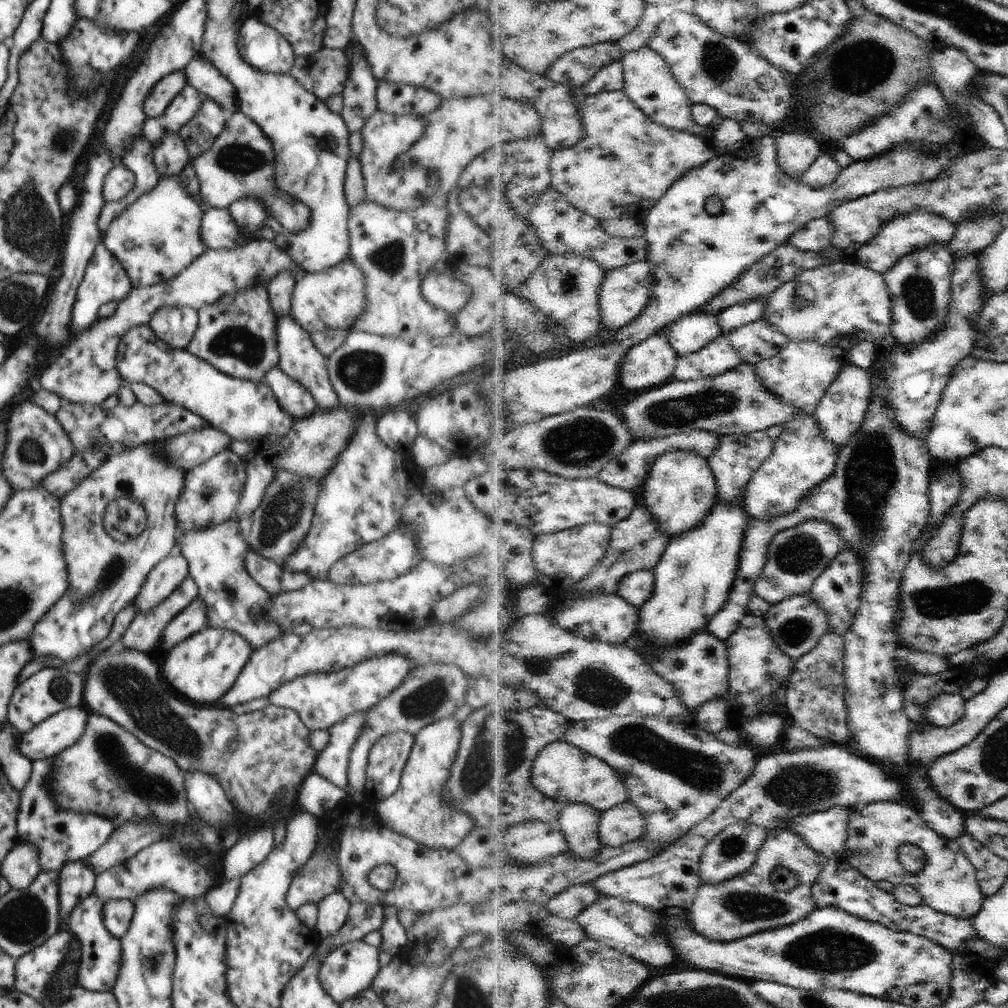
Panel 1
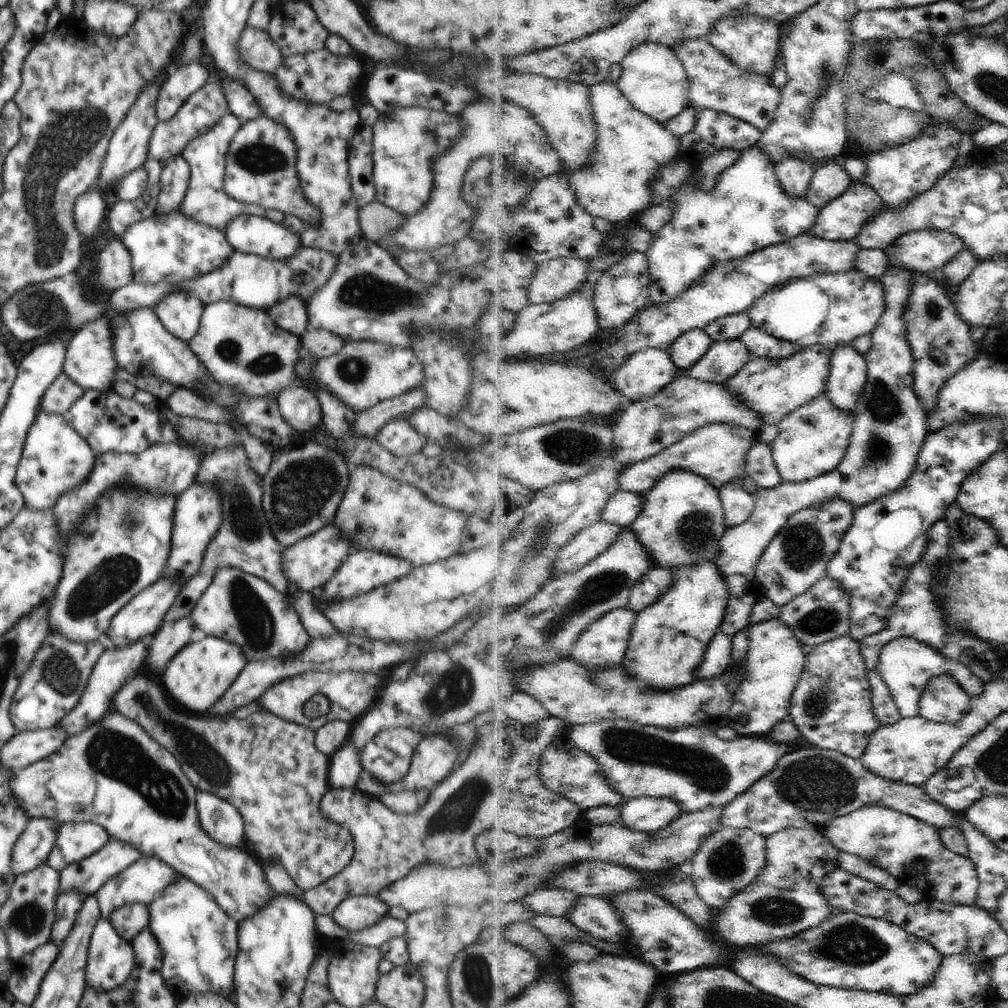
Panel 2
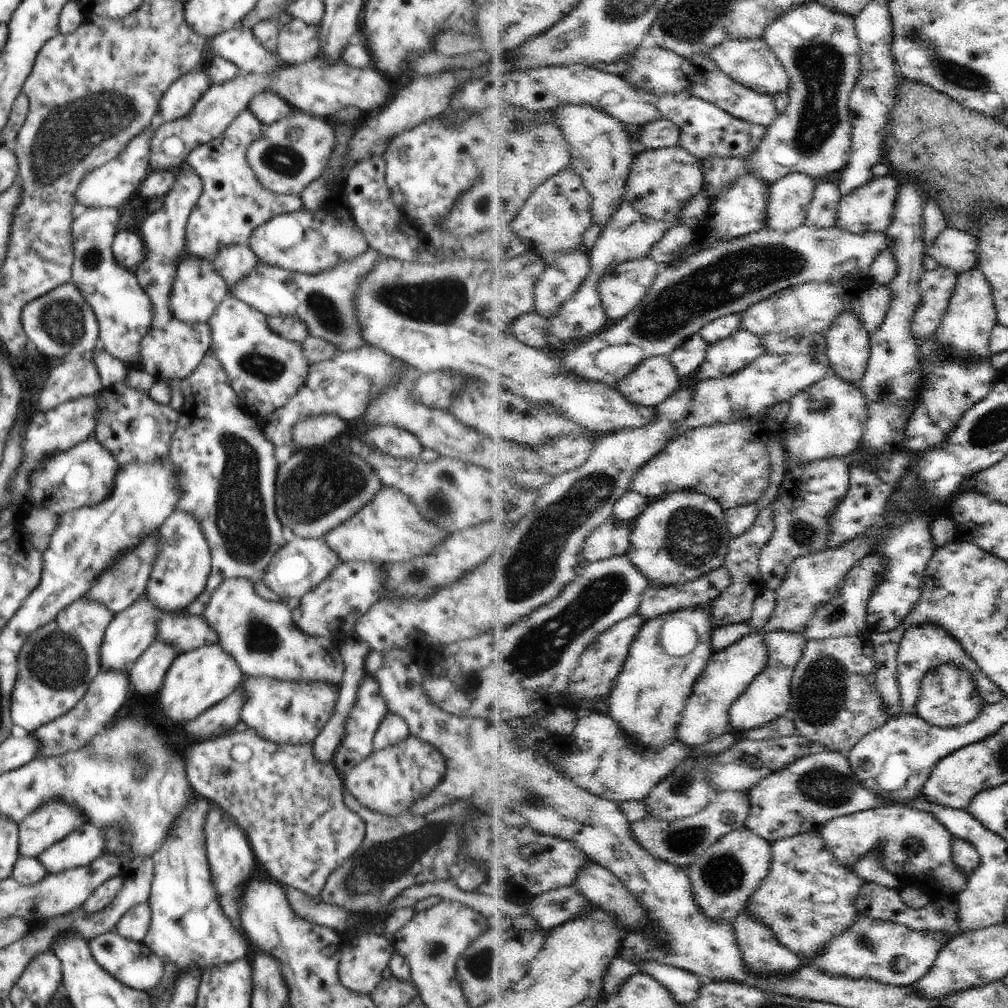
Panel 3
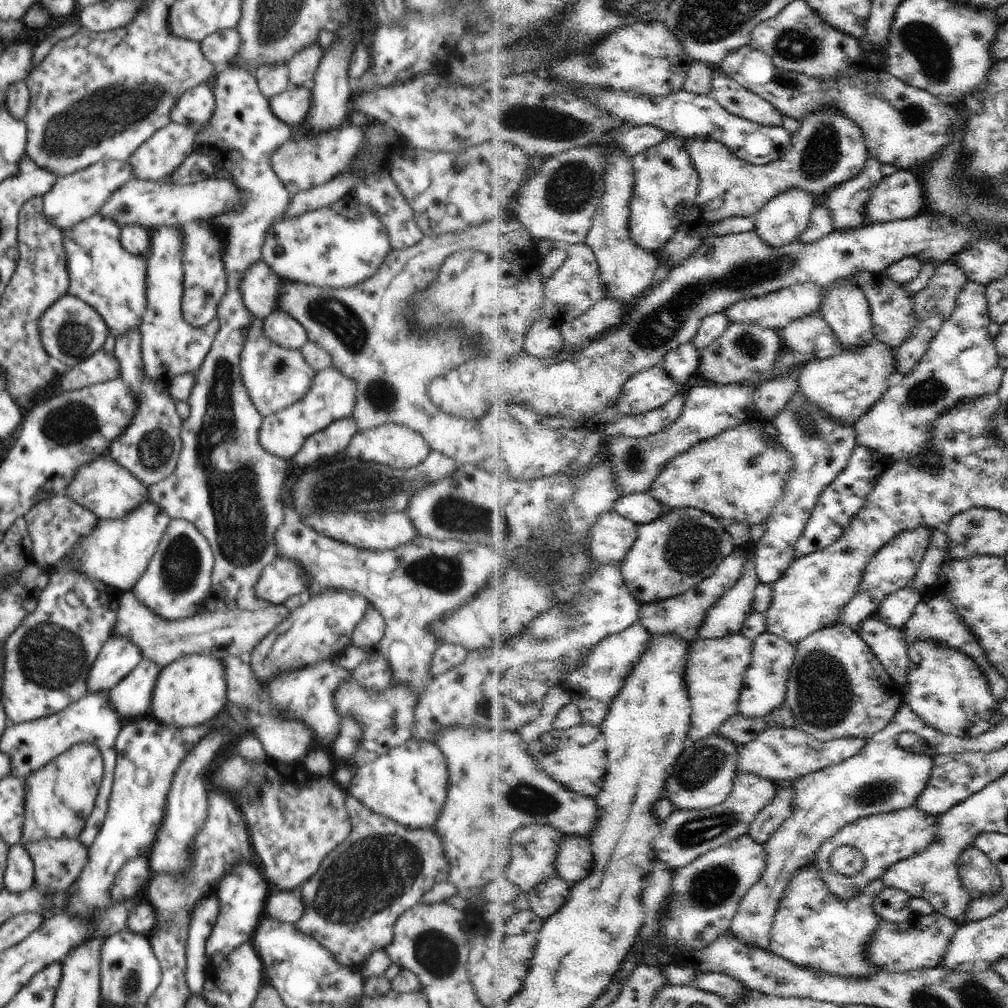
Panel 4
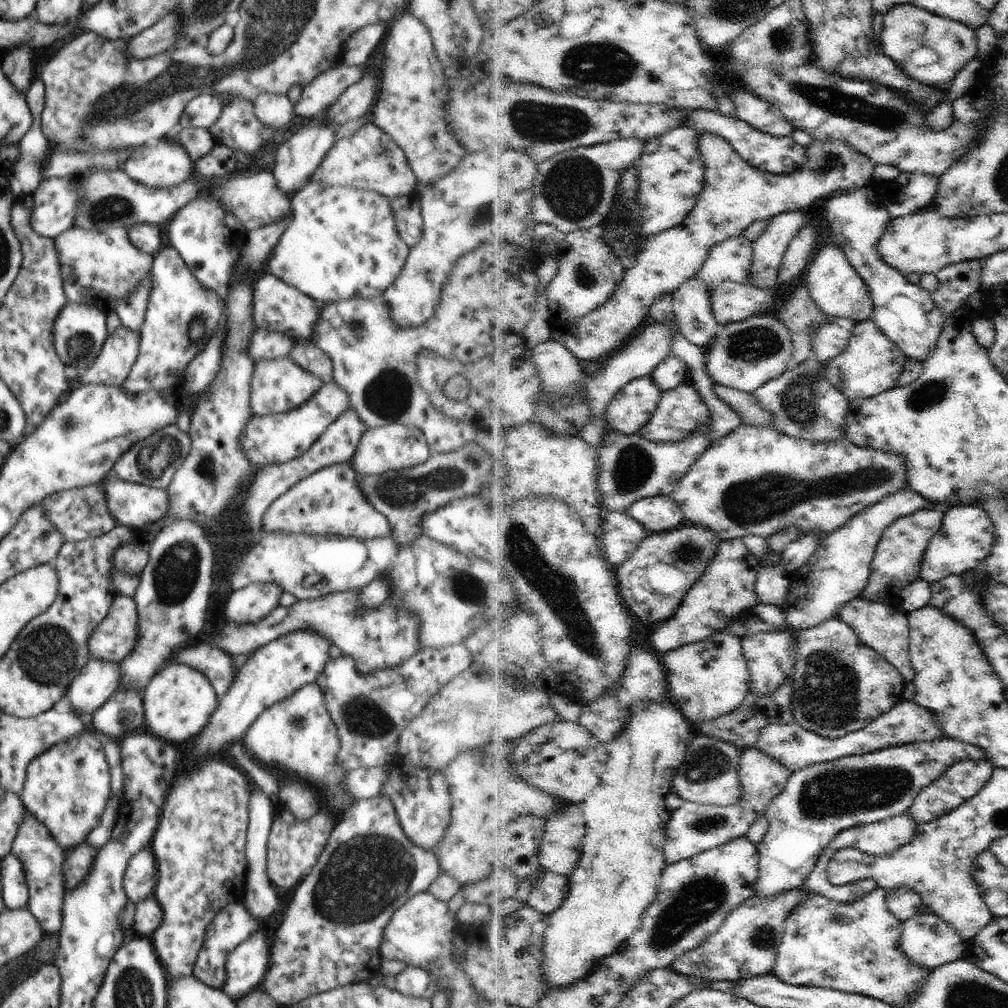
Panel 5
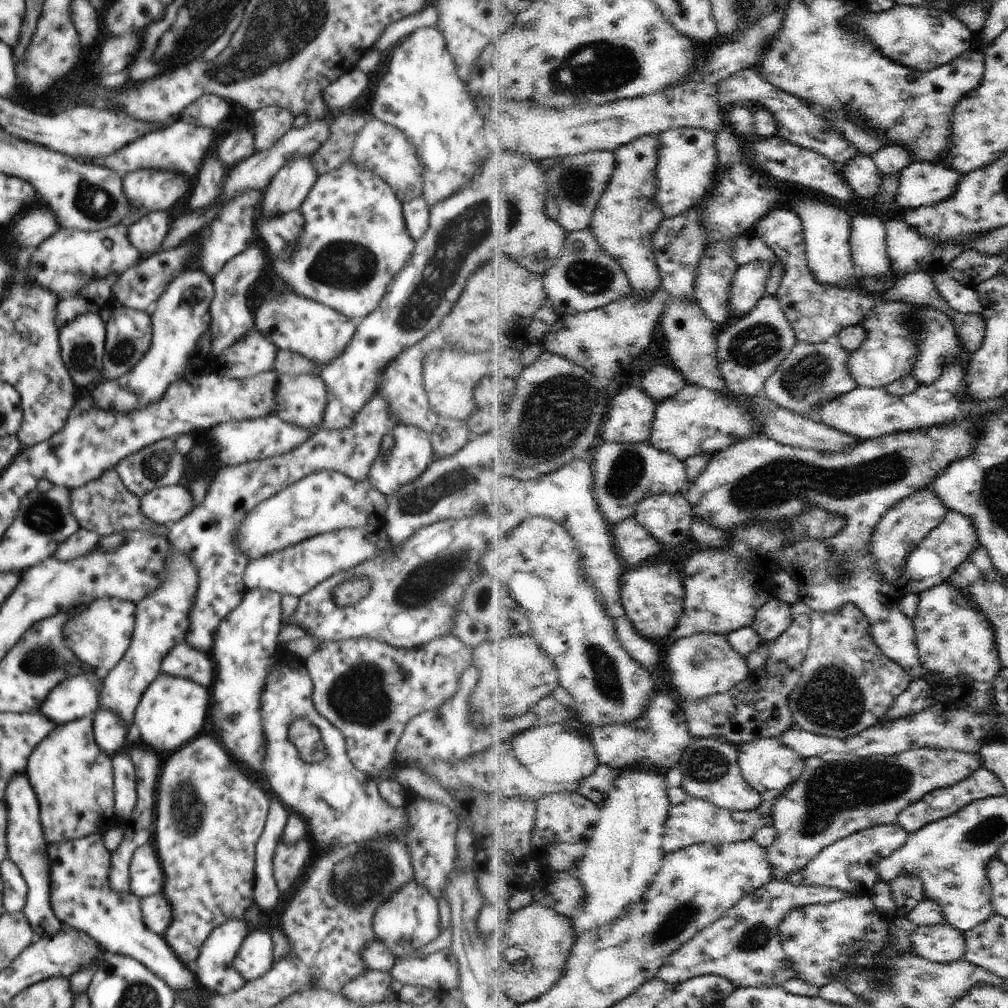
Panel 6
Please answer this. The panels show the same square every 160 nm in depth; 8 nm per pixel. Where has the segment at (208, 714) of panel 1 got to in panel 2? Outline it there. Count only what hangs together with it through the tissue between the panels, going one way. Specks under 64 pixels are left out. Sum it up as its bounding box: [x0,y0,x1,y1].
[113,669,355,890]

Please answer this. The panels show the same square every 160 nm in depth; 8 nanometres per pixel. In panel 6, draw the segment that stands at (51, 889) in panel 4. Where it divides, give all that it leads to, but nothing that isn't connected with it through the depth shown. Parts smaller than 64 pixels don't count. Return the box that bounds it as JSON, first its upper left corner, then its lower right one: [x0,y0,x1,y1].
[3,773,64,938]

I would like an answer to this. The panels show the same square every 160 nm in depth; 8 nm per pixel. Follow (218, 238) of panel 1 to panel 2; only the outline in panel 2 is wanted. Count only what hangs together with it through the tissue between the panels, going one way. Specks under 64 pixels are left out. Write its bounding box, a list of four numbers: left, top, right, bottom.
[224,215,302,261]

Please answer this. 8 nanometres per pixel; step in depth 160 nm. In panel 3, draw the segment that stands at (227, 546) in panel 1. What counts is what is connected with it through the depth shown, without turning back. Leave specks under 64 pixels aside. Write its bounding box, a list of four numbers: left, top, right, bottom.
[202,579,345,688]

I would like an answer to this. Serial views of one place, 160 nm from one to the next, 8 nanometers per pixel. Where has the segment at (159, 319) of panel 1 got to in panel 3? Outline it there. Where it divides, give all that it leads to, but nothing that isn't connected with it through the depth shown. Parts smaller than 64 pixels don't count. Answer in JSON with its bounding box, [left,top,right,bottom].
[170,255,229,325]

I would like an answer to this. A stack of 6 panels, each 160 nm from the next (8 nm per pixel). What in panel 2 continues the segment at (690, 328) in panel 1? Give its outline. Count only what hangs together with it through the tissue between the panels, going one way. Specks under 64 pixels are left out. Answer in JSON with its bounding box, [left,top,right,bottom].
[671,329,715,373]

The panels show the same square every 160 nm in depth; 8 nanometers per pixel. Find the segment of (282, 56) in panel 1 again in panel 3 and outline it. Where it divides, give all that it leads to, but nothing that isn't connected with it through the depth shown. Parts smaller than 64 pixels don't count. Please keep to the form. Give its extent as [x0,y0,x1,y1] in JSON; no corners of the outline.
[210,26,281,75]

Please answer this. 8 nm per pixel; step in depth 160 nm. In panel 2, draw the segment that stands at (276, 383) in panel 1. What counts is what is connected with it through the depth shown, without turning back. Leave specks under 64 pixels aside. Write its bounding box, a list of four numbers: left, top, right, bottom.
[278,384,322,432]

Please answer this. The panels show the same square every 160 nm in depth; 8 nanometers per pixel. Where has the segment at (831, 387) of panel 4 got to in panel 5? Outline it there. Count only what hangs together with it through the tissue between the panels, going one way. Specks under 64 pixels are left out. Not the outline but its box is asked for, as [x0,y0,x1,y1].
[826,318,909,403]

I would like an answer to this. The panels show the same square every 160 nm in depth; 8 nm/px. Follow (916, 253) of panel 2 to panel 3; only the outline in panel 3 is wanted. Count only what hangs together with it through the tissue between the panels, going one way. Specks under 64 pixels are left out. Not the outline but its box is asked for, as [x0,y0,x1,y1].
[928,228,979,274]

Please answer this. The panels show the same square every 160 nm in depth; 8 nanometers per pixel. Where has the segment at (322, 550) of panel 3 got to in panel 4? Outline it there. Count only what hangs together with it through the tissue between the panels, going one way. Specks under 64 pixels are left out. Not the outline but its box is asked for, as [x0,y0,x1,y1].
[254,557,309,605]

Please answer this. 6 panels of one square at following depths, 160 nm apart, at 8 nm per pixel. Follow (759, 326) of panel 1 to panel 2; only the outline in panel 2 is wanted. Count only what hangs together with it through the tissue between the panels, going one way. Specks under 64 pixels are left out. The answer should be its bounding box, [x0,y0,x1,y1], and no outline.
[741,324,808,359]

